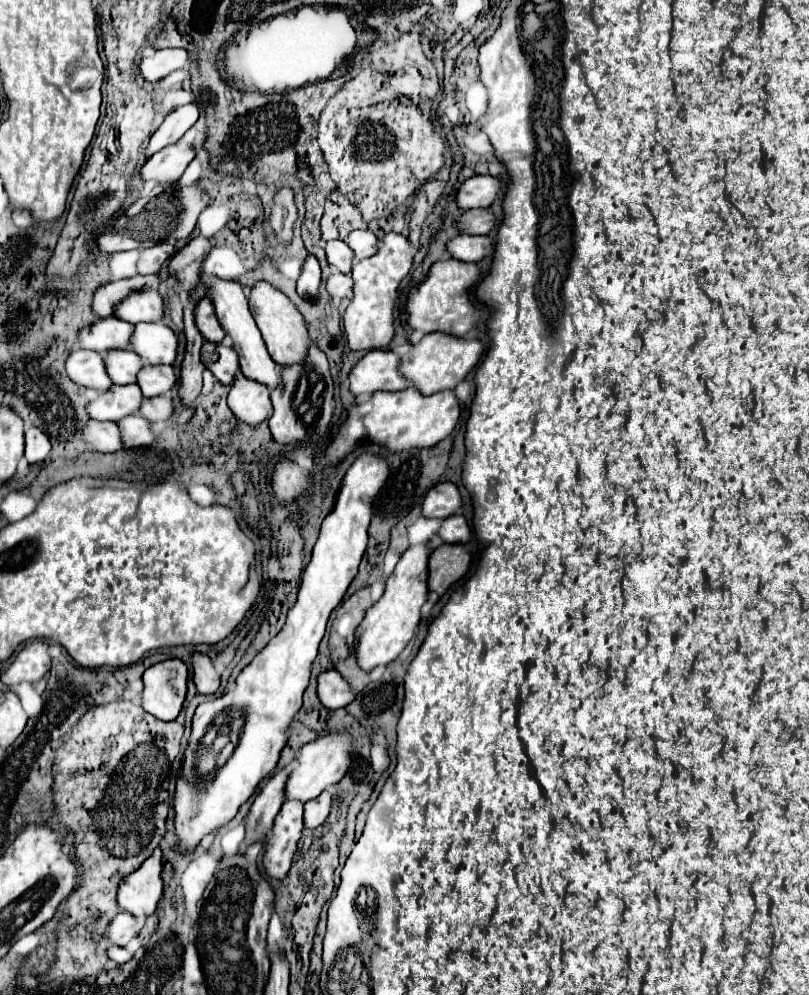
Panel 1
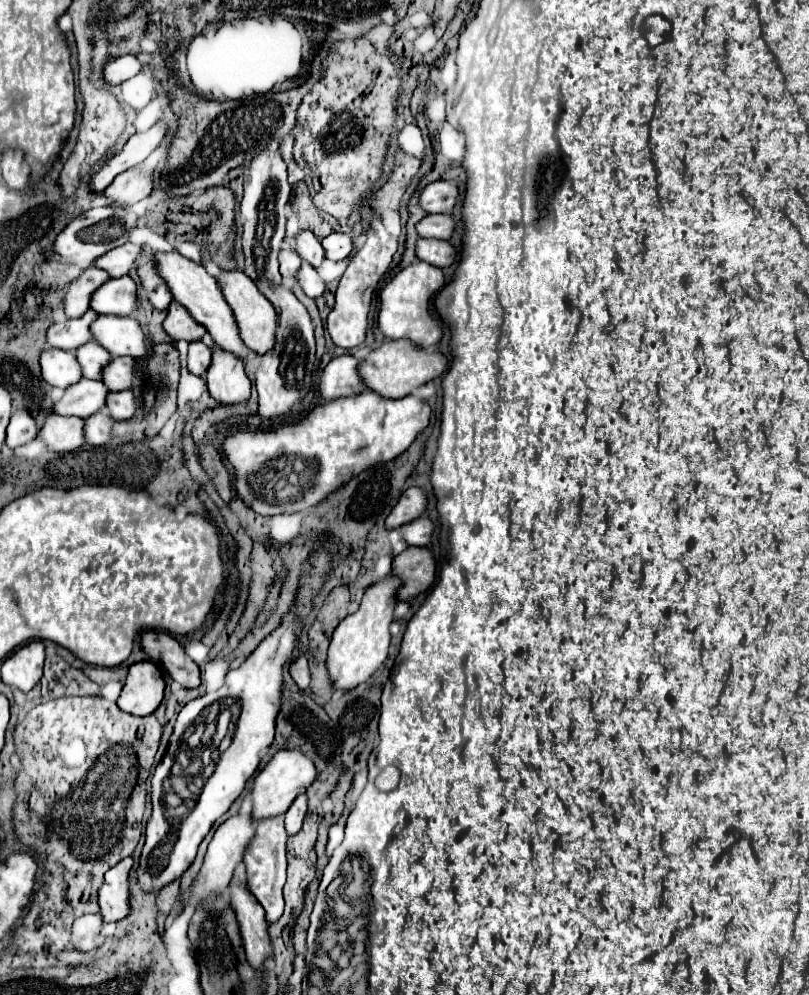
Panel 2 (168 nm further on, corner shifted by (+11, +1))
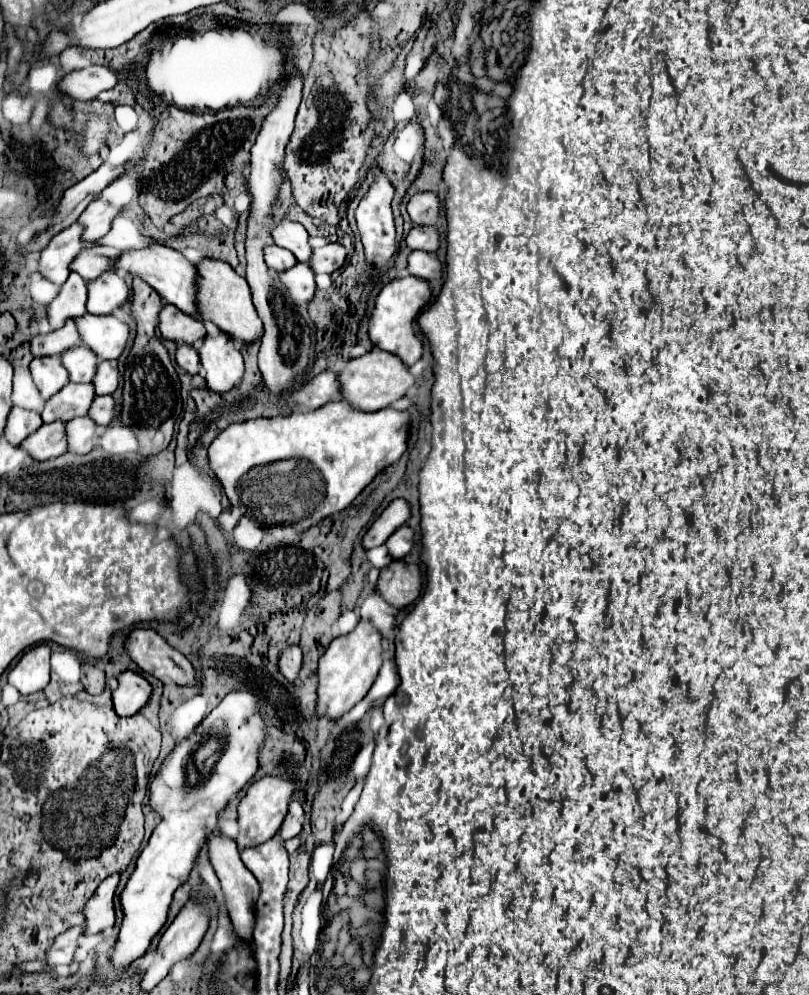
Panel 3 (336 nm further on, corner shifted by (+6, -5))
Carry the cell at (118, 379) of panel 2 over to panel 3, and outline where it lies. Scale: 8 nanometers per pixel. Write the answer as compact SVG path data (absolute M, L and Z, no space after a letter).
M102 360L96 366L96 376L92 380L96 394L112 394L118 388L118 362L116 360Z

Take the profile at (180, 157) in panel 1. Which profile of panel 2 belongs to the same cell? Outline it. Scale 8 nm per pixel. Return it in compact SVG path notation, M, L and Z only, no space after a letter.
M127 170L119 174L105 190L105 196L113 200L113 204L123 204L131 206L145 196L151 194L155 182L155 172L153 170Z

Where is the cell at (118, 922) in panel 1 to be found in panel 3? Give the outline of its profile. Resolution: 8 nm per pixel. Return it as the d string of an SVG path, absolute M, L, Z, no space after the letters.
M74 926L72 930L66 930L64 934L56 936L54 944L50 946L50 950L46 952L46 958L44 962L50 966L50 968L56 968L60 964L70 964L74 960L74 952L76 952L76 946L78 946L78 938L82 936L84 928L82 926Z

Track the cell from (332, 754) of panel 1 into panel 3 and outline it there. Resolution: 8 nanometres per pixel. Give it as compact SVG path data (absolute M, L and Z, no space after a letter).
M266 776L262 780L254 782L248 788L246 796L238 804L238 826L240 826L240 832L238 832L238 838L236 838L238 848L258 846L258 844L266 842L268 838L272 838L278 832L280 824L284 822L292 794L294 794L294 784L290 780L284 780L284 778Z

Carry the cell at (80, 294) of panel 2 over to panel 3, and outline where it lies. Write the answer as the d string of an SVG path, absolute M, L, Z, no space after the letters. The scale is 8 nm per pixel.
M76 272L68 276L64 286L60 288L58 296L46 306L46 318L52 330L60 328L64 320L84 316L86 312L86 298L88 298L88 282L84 282Z

